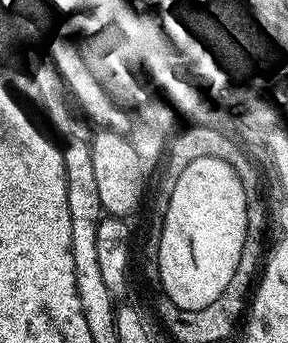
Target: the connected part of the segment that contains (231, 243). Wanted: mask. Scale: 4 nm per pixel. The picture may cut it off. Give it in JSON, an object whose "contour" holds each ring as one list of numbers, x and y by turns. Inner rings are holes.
{"contour":[[198,158,180,174,174,184,171,201,168,202,167,214,163,218,156,265,158,276,162,279,161,291,166,293,176,306,184,310,200,310,201,307,216,302,216,298,224,294,228,282,232,282,232,274,236,274,236,266,244,250,248,222,245,208,244,188,228,162,221,161,220,158]]}

